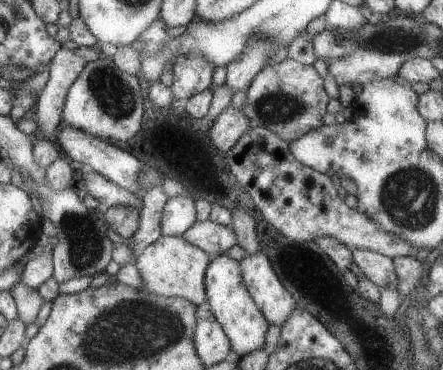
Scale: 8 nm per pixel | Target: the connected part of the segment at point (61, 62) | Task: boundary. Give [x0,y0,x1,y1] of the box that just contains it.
[33,48,87,138]

